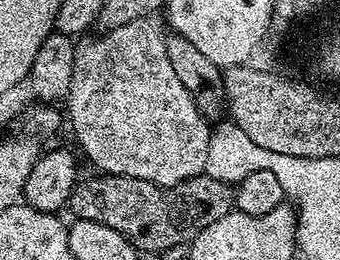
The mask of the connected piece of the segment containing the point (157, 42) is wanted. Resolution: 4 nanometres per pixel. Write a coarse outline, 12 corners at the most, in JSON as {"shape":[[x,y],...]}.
{"shape":[[150,18],[75,43],[68,128],[99,173],[201,176],[211,125]]}

